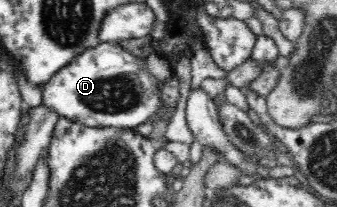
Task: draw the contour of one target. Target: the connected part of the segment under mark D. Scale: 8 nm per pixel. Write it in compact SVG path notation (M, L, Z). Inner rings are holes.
M103 43L90 47L77 55L67 66L57 71L42 88L42 104L55 111L61 118L90 127L121 127L134 129L149 121L149 116L161 106L161 91L157 78L149 73L145 60L123 50L116 43Z

